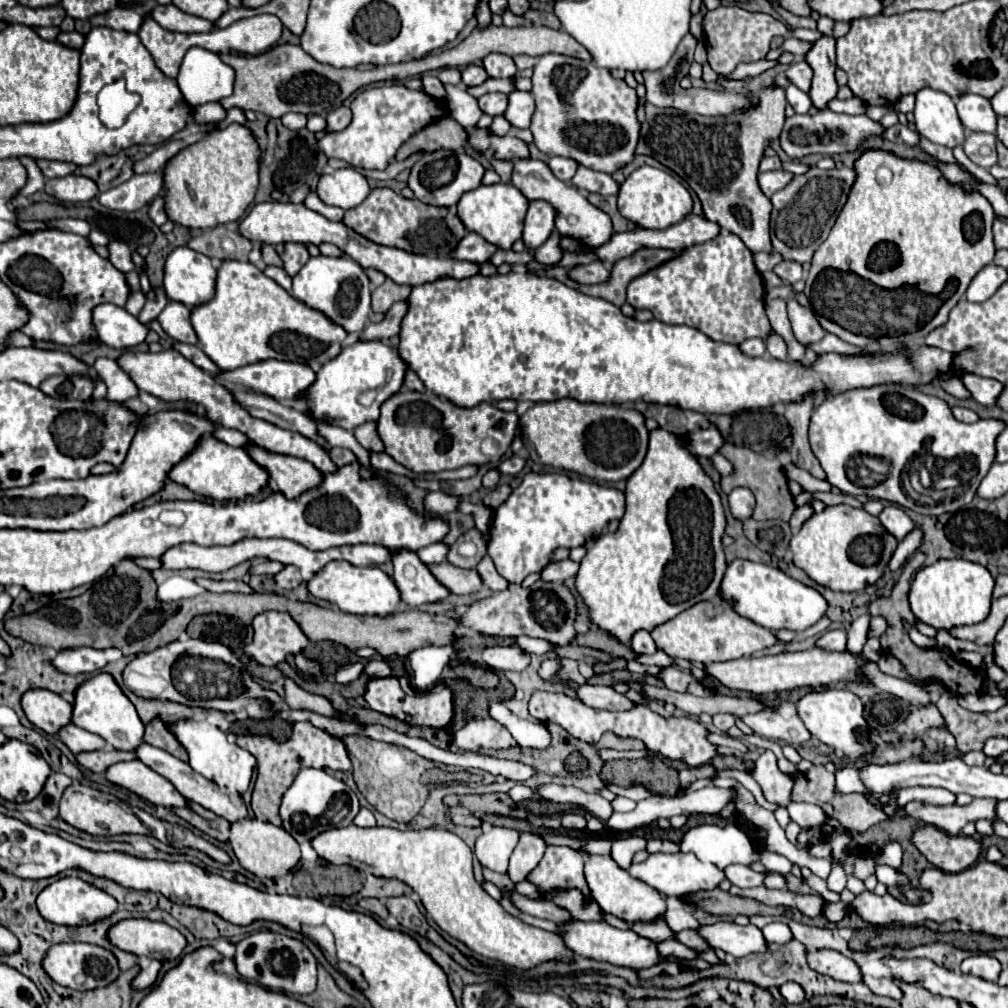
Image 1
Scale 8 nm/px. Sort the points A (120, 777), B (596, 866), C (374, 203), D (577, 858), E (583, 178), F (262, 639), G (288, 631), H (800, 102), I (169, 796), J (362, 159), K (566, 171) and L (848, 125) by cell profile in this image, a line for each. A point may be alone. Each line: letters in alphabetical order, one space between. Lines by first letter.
A I
B
C
D
E
F G
H
J
K
L

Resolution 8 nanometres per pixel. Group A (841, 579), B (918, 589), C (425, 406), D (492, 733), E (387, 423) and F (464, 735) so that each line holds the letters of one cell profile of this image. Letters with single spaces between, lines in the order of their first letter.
A
B
C E
D F

